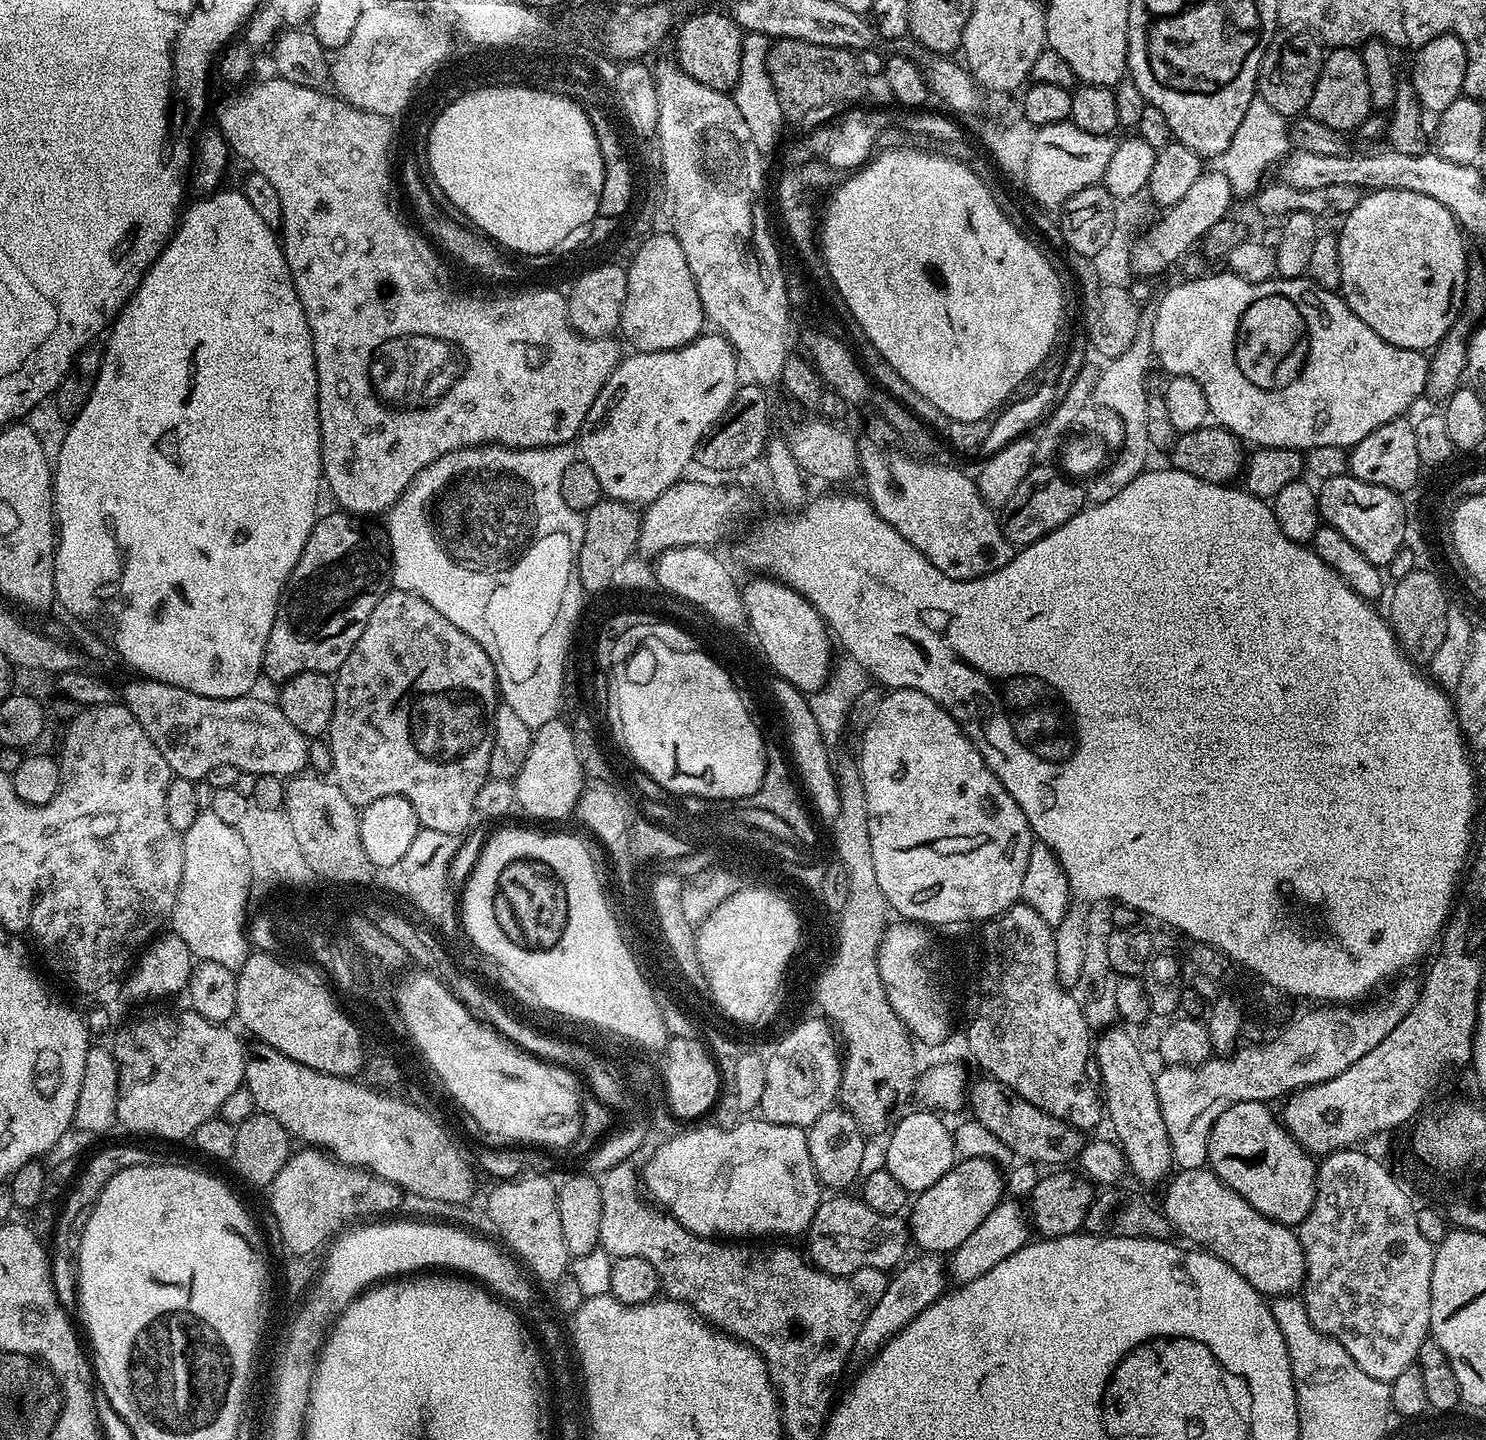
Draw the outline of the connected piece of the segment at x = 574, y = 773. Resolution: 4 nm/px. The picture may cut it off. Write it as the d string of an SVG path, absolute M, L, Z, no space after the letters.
M561 727L559 731L556 736L557 744L553 746L552 752L546 753L544 757L540 757L539 754L528 756L514 781L519 811L524 811L528 816L552 816L555 812L560 816L566 815L567 812L569 815L584 791L585 769L574 750L570 730Z

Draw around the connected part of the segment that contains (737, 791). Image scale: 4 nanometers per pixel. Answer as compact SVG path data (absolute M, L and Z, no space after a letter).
M655 640L639 641L631 649L632 657L624 664L624 669L620 672L620 677L614 680L614 706L616 702L616 716L620 719L620 736L624 739L623 751L627 753L630 760L636 767L648 775L649 781L657 788L663 788L673 797L679 798L696 797L700 800L719 802L718 800L744 800L752 798L759 789L759 784L763 780L764 772L764 750L765 737L760 737L760 732L756 729L756 724L748 720L748 708L742 704L742 694L732 689L727 676L716 668L712 661L704 659L699 650L683 653L677 650L670 650L663 642Z

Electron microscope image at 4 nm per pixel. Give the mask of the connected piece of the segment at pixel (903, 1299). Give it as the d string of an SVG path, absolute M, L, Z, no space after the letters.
M916 1254L912 1261L901 1263L891 1275L882 1298L878 1298L878 1306L866 1314L866 1322L862 1322L862 1330L858 1330L858 1338L854 1338L852 1347L851 1363L856 1366L863 1366L873 1359L875 1353L879 1352L884 1344L894 1338L926 1306L930 1306L939 1296L946 1291L944 1276L946 1280L946 1260L940 1254Z

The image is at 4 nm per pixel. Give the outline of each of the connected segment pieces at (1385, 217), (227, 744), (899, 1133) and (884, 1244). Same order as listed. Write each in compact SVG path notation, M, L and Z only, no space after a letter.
M1387 188L1386 190L1378 190L1377 192L1368 192L1361 195L1357 205L1344 214L1339 222L1341 222L1340 232L1338 231L1336 236L1338 270L1340 271L1338 291L1350 306L1350 310L1354 314L1358 314L1358 318L1362 318L1362 322L1366 322L1366 326L1370 326L1370 330L1374 330L1374 334L1378 334L1378 338L1390 342L1390 346L1427 353L1435 348L1436 345L1441 344L1445 334L1457 323L1458 317L1456 315L1461 315L1464 305L1464 290L1468 285L1468 265L1470 263L1470 258L1467 258L1468 250L1464 246L1465 233L1462 231L1461 224L1454 218L1451 210L1446 206L1442 206L1442 202L1438 202L1426 194L1414 194L1414 190L1390 190Z
M132 678L122 688L123 707L134 714L142 730L149 735L151 742L158 746L162 757L170 766L173 777L204 782L210 770L219 765L236 766L240 772L249 772L257 776L279 776L291 778L303 773L309 767L309 737L303 736L294 726L290 726L290 718L282 714L279 703L259 700L256 694L239 696L238 698L210 698L202 694L194 694L182 686L170 686L166 682L147 678Z
M919 1111L909 1116L901 1115L887 1137L889 1140L886 1140L885 1162L888 1172L894 1174L902 1186L906 1186L909 1194L919 1194L934 1186L934 1182L938 1182L938 1178L942 1178L942 1174L946 1174L946 1170L950 1170L958 1159L952 1141L953 1129L947 1128L935 1111Z
M848 1194L829 1195L832 1197L822 1199L817 1206L813 1222L806 1231L807 1259L831 1276L849 1276L860 1268L895 1269L905 1259L904 1251L910 1248L910 1229L907 1223L900 1216L878 1214L878 1210L870 1210L870 1206L866 1206L863 1200L859 1198L851 1200L844 1195Z

